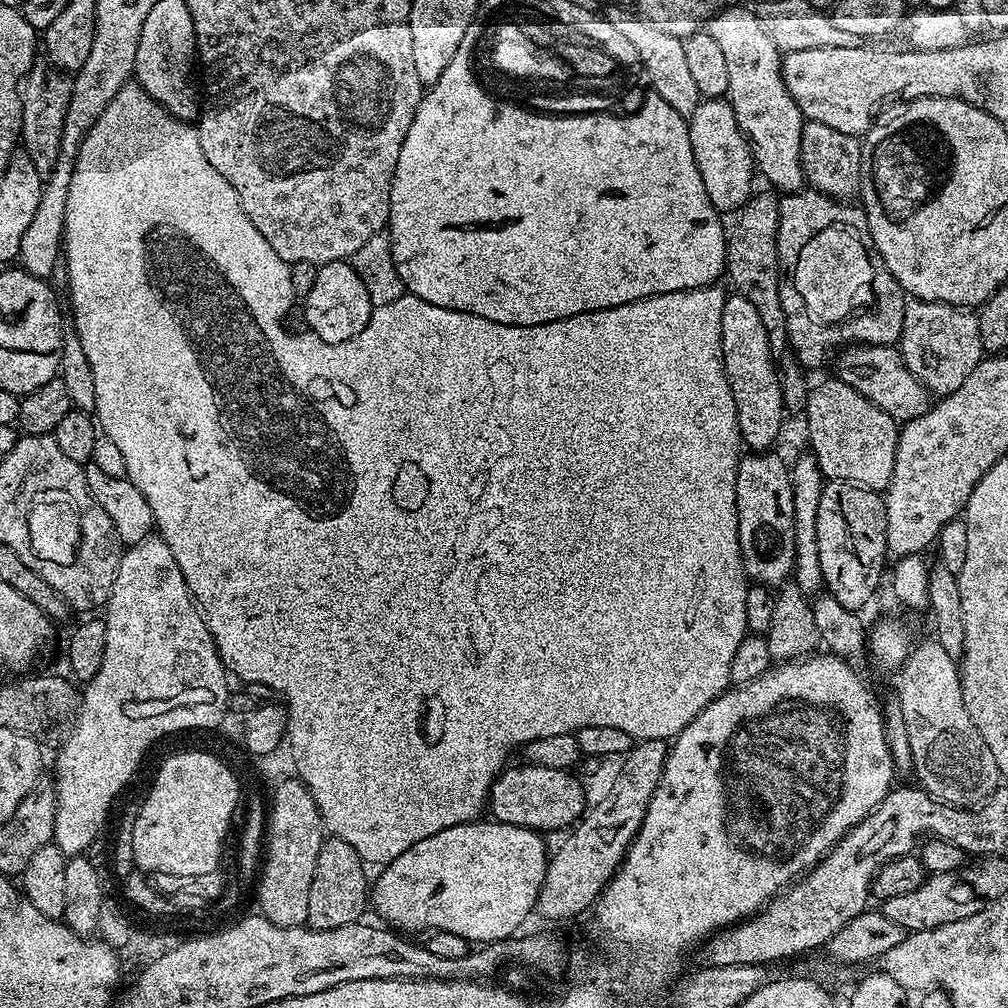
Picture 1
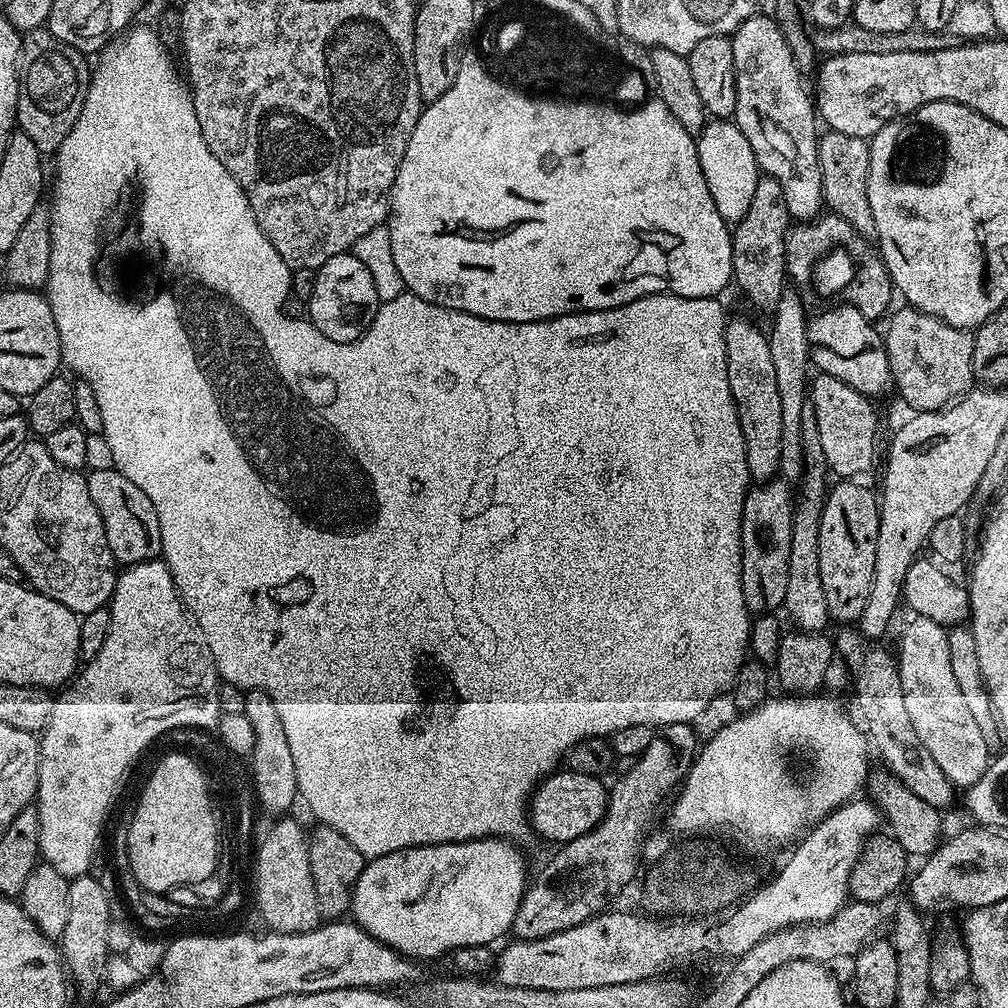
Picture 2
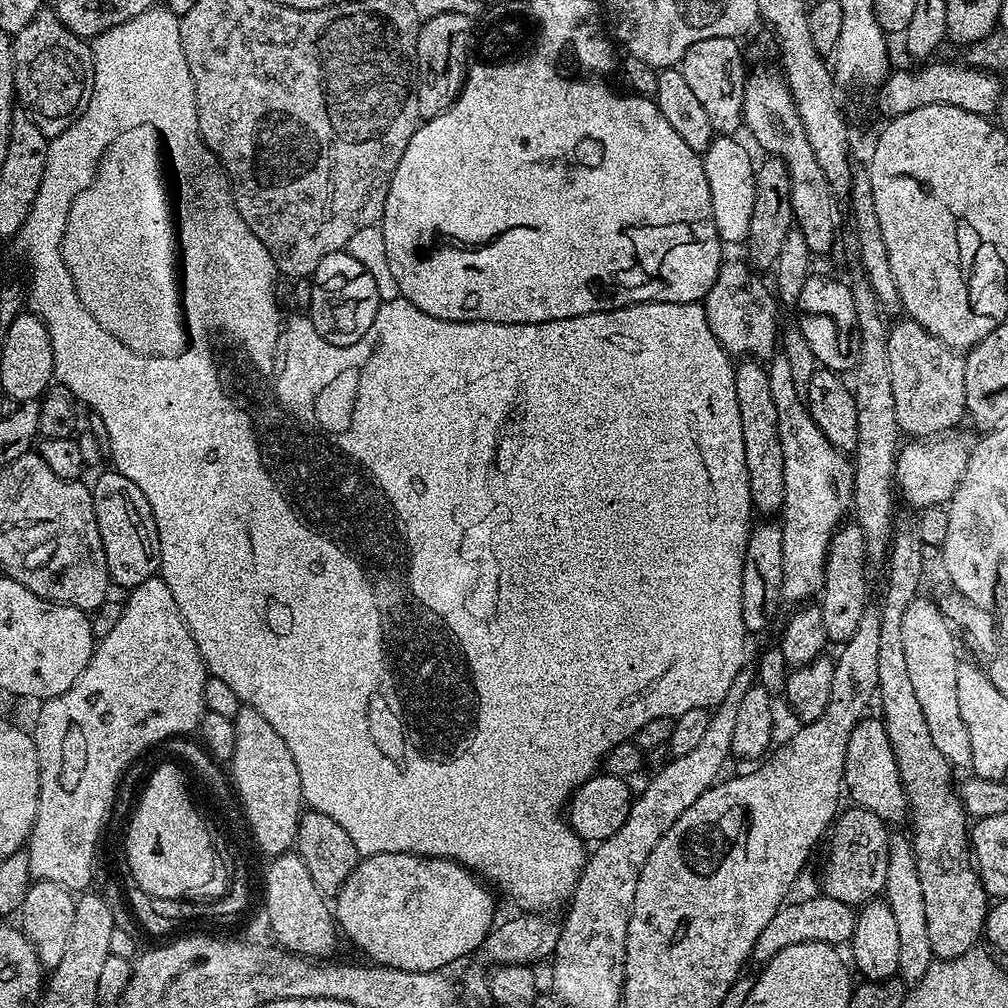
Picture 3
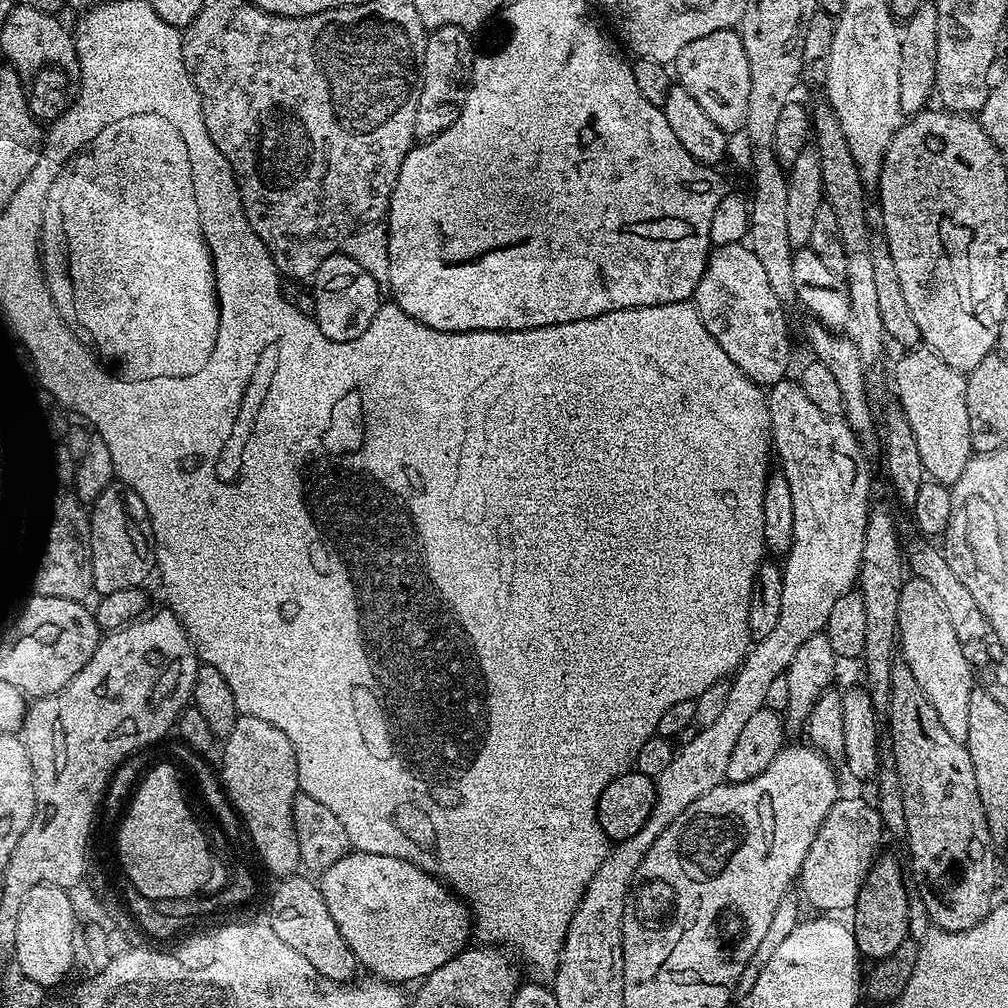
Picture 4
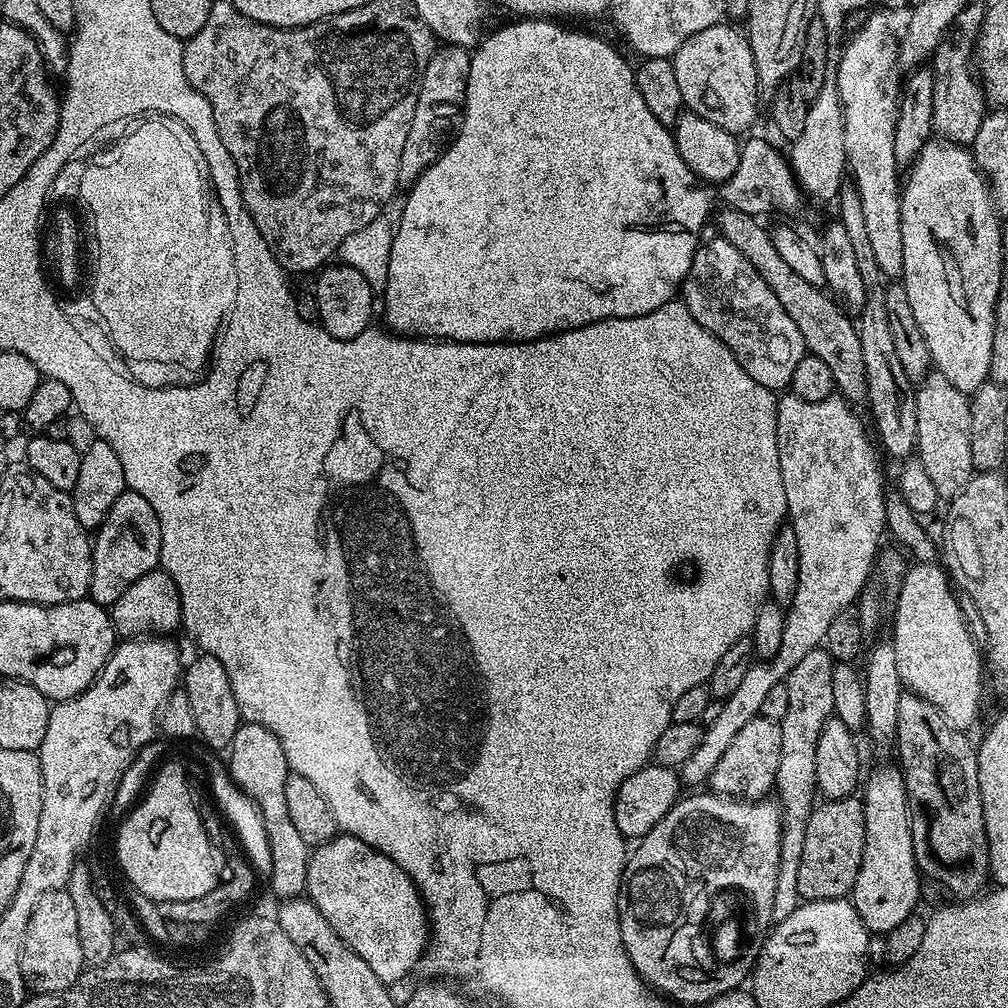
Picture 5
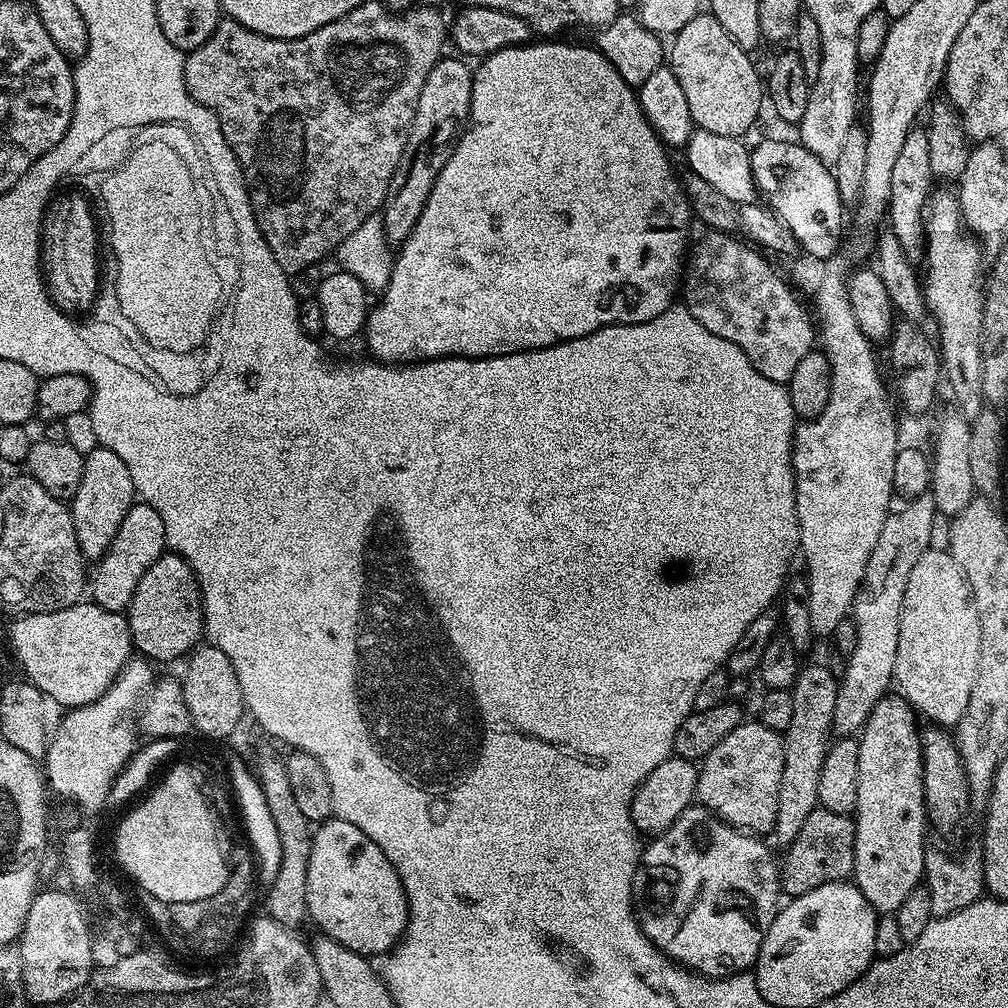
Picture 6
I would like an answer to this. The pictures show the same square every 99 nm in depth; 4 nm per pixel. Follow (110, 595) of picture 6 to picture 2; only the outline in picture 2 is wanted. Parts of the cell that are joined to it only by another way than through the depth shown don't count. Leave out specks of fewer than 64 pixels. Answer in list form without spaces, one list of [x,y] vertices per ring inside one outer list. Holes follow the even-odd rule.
[[[107,467],[96,468],[92,473],[89,471],[86,479],[90,498],[94,498],[94,506],[98,506],[113,558],[120,566],[157,559],[161,555],[162,534],[158,530],[158,514],[150,498],[146,498],[146,494],[142,494],[142,490],[138,490],[138,486],[134,486],[134,482],[130,482],[130,478],[122,475],[116,467]]]

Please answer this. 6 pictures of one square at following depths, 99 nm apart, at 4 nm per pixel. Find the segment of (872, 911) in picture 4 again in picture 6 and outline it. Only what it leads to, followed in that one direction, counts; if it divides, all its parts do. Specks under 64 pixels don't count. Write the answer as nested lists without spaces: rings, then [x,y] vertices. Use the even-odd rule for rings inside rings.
[[[885,694],[870,710],[868,721],[858,733],[858,798],[856,799],[856,810],[854,819],[856,829],[854,830],[854,866],[852,876],[854,883],[859,888],[860,893],[866,898],[866,902],[877,912],[877,914],[895,914],[898,906],[910,898],[910,894],[925,879],[924,877],[924,853],[926,849],[926,813],[924,811],[924,764],[920,754],[920,733],[921,729],[916,728],[917,713],[907,700],[896,694]]]

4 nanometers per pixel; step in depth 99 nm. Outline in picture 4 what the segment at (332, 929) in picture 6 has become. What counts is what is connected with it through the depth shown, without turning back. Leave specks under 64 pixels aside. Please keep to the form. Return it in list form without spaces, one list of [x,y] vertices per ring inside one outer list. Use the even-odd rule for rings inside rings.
[[[350,850],[342,858],[338,858],[338,862],[334,862],[334,866],[330,866],[323,872],[318,880],[318,887],[322,898],[326,902],[326,910],[330,910],[330,918],[334,918],[334,926],[338,926],[342,938],[346,938],[346,946],[350,946],[350,950],[355,954],[357,965],[365,973],[383,980],[389,980],[391,984],[408,986],[411,980],[419,982],[425,976],[434,974],[434,970],[438,970],[438,966],[446,966],[446,962],[450,962],[450,958],[454,958],[469,947],[470,933],[473,931],[474,921],[468,911],[467,903],[461,897],[455,895],[443,880],[438,880],[436,877],[426,874],[426,870],[422,870],[402,858],[390,858],[386,854],[370,854],[369,852]]]

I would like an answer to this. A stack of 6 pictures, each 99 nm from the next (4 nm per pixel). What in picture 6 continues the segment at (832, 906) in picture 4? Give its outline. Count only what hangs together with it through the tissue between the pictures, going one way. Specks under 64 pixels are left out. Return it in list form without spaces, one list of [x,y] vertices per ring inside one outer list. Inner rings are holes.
[[[817,807],[802,822],[802,830],[798,830],[798,838],[787,845],[782,860],[782,888],[788,891],[789,897],[800,896],[803,892],[814,890],[814,886],[822,886],[826,882],[848,880],[852,876],[854,866],[854,830],[855,819],[851,815],[843,816],[834,810]]]

